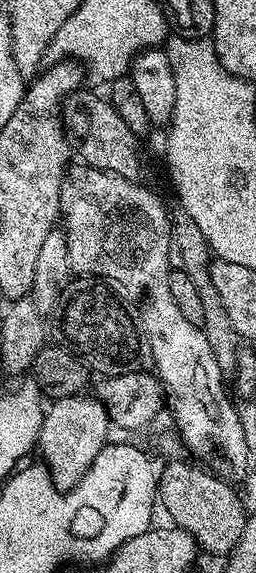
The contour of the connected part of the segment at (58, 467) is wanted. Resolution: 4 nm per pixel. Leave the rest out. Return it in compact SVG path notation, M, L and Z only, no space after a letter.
M83 393L55 399L45 408L42 416L36 451L37 454L42 454L41 462L49 471L55 487L63 493L71 491L82 480L96 453L100 453L100 449L108 443L106 410L98 398L90 396L89 399L88 396L89 394Z

